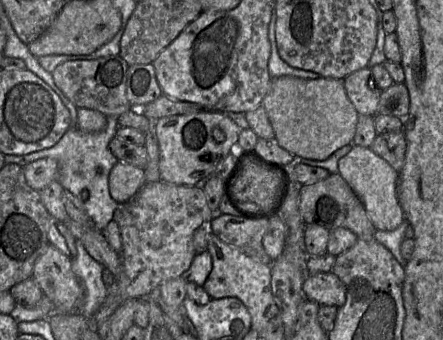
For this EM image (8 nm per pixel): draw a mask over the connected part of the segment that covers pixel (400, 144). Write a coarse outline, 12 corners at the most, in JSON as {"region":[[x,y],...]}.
{"region":[[404,128],[376,135],[370,148],[395,171],[404,166]]}

